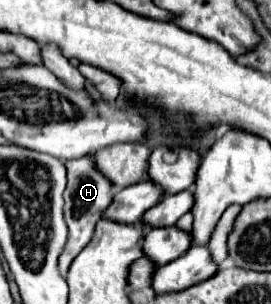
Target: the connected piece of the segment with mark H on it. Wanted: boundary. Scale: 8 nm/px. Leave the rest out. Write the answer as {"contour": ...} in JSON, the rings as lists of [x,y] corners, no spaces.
{"contour":[[[92,154],[82,156],[82,158],[74,158],[74,160],[66,160],[64,164],[66,164],[66,170],[68,170],[68,186],[64,190],[64,200],[66,200],[64,218],[66,218],[66,224],[70,228],[70,236],[68,236],[66,248],[60,256],[60,274],[62,276],[66,276],[66,270],[68,270],[70,262],[90,242],[98,218],[104,216],[106,208],[110,206],[110,202],[114,198],[114,184],[96,168]]]}

